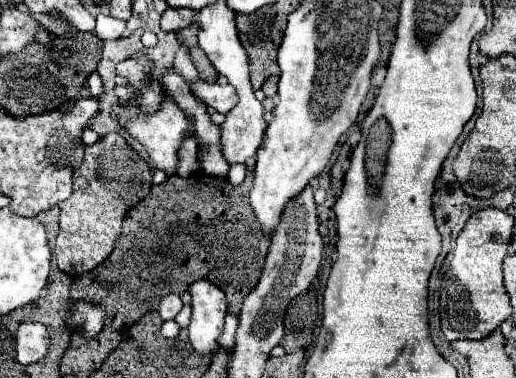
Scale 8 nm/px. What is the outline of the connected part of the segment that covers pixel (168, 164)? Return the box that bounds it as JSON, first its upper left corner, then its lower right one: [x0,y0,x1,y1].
[117,94,193,176]

